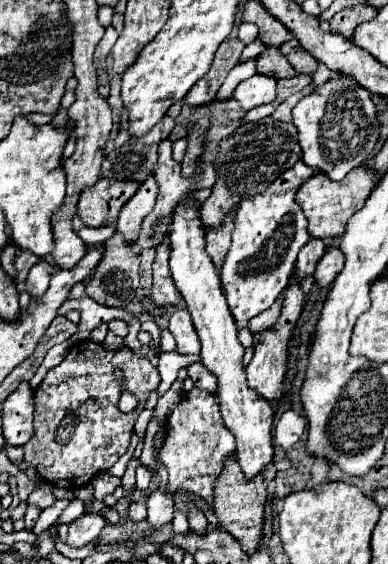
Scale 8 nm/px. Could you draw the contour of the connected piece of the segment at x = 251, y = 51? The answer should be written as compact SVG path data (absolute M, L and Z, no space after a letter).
M256 39L254 43L250 43L244 51L242 51L242 57L240 57L240 63L242 61L246 61L246 59L252 59L252 57L256 57L260 51L264 51L264 43L262 43L262 39Z

